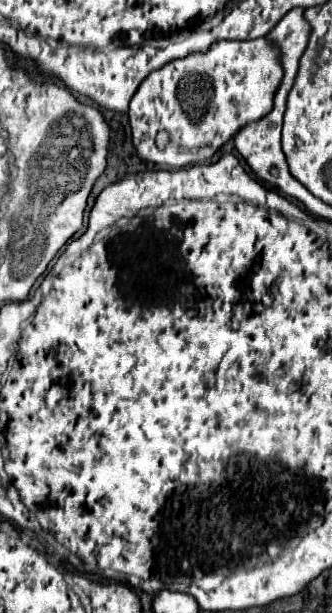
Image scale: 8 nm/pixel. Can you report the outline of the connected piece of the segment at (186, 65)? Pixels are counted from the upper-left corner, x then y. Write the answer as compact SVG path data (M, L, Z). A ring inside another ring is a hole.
M267 37L255 41L217 41L207 51L173 59L151 73L129 105L129 125L137 157L171 169L201 165L231 141L245 125L263 119L273 109L273 97L283 79L281 49Z

